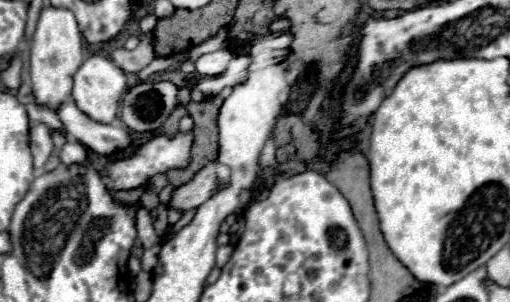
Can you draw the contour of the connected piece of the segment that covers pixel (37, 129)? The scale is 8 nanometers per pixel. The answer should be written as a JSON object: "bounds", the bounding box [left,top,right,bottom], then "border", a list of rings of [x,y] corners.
{"bounds":[31,124,53,170],"border":[[[35,124],[31,128],[31,154],[33,154],[33,166],[37,170],[43,168],[47,158],[53,152],[53,138],[49,136],[49,126],[47,124]]]}

